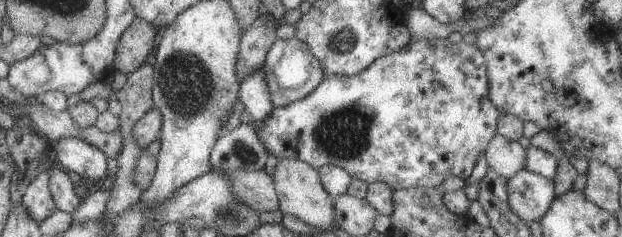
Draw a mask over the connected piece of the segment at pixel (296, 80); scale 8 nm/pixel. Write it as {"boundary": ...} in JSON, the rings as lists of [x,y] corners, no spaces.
{"boundary":[[[278,39],[266,55],[262,67],[267,85],[270,89],[271,101],[275,107],[285,107],[307,97],[324,80],[324,73],[319,60],[311,53],[301,40]]]}

